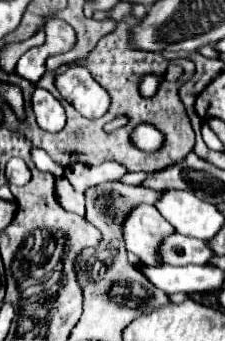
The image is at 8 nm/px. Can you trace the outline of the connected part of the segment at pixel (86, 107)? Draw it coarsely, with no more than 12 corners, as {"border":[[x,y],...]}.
{"border":[[81,65],[55,75],[61,96],[83,117],[101,117],[107,91]]}

